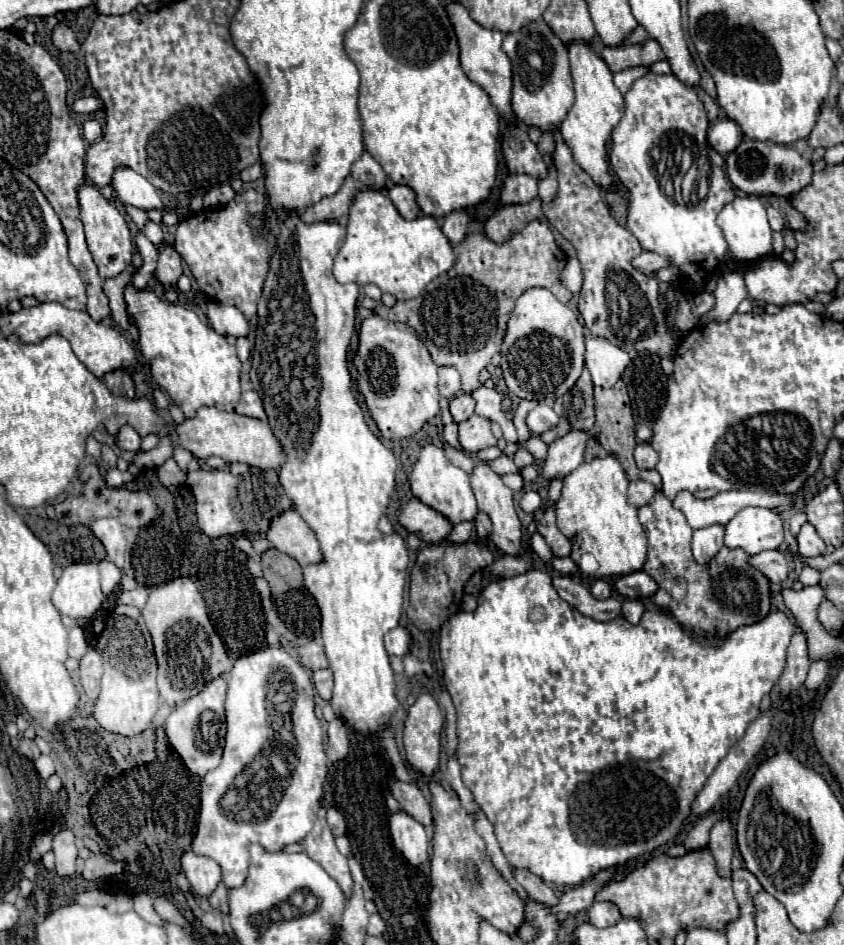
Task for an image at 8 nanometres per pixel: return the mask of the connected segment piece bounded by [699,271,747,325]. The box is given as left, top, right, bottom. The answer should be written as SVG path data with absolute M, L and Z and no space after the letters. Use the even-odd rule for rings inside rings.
M727 271L717 279L717 287L711 293L715 297L715 305L709 313L705 313L699 323L707 325L711 321L727 321L737 305L747 297L747 287L743 283L743 275L737 271Z

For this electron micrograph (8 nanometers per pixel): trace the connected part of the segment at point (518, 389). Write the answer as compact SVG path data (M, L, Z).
M529 289L511 313L501 349L501 369L507 389L519 399L535 399L553 405L577 381L585 359L585 329L577 315L555 299L549 289Z

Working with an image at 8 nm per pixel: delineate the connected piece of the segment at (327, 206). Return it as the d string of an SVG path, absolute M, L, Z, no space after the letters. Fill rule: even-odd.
M347 177L343 181L343 187L331 195L331 197L325 197L321 199L319 203L311 205L305 209L305 213L299 215L299 219L303 223L317 223L317 221L331 221L331 223L347 223L347 213L349 213L349 205L355 197L355 193L359 189L367 189L363 183L355 181L353 177Z

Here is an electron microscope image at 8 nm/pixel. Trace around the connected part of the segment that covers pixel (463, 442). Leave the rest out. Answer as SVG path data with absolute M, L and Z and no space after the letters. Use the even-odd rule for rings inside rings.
M473 415L465 423L459 423L459 445L467 453L477 453L485 447L497 445L497 439L489 427L489 419Z

